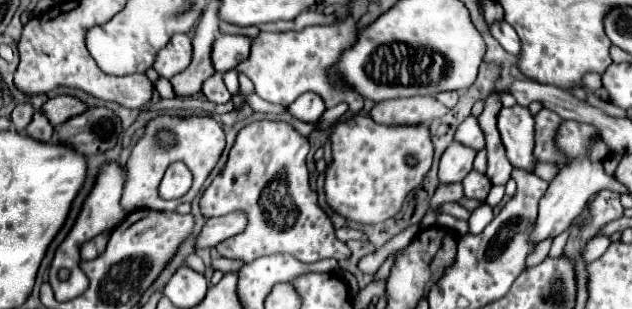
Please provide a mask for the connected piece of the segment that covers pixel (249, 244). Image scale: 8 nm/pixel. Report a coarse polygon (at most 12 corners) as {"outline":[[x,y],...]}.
{"outline":[[287,122],[241,128],[199,198],[247,214],[217,246],[245,264],[349,248],[309,188],[309,142]]}

